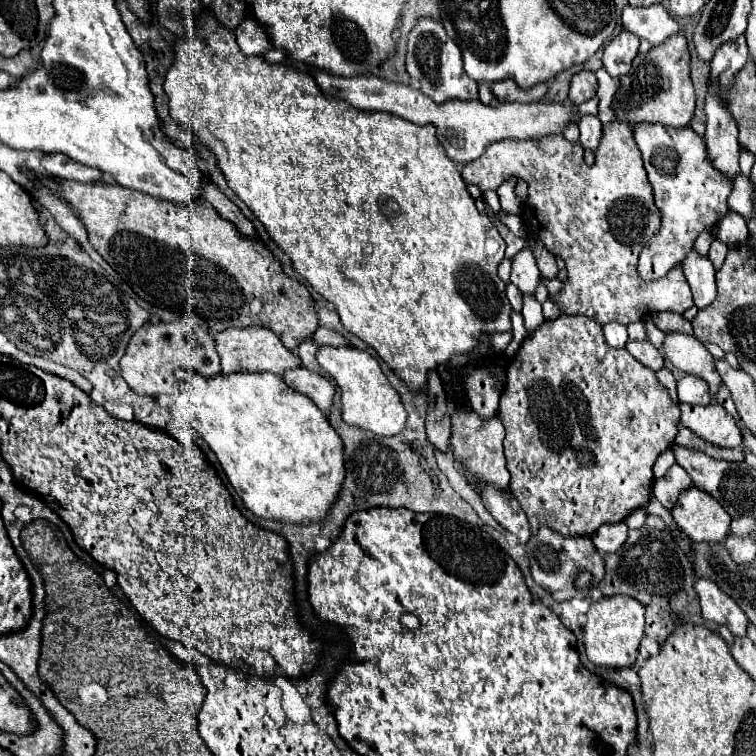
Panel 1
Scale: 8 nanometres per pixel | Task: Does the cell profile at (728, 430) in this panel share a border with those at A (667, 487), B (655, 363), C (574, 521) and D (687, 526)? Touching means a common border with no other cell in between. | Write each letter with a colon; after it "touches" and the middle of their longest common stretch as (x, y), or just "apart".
A: apart
B: apart
C: touches (679, 412)
D: apart

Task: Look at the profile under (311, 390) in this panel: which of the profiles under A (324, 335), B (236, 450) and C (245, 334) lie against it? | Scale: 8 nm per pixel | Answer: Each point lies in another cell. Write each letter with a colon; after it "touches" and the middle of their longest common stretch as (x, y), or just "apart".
A: apart
B: touches (303, 394)
C: touches (291, 369)

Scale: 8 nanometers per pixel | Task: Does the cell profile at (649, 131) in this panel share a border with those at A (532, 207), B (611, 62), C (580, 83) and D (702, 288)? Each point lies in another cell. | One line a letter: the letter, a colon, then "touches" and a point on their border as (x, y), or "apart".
A: touches (657, 208)
B: apart
C: apart
D: touches (685, 255)

